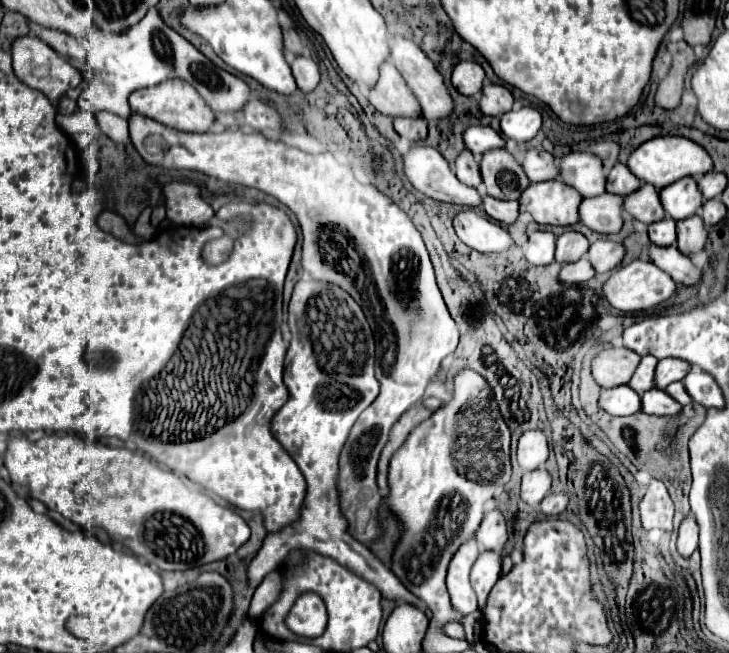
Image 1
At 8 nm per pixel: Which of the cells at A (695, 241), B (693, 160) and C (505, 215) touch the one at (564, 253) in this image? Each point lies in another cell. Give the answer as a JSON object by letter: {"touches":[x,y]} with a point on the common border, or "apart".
{"A":"apart","B":"apart","C":"apart"}

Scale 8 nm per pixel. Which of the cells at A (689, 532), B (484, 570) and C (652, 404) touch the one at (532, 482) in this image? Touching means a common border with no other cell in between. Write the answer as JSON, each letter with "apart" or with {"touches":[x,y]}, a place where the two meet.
{"A":"apart","B":"apart","C":"apart"}

